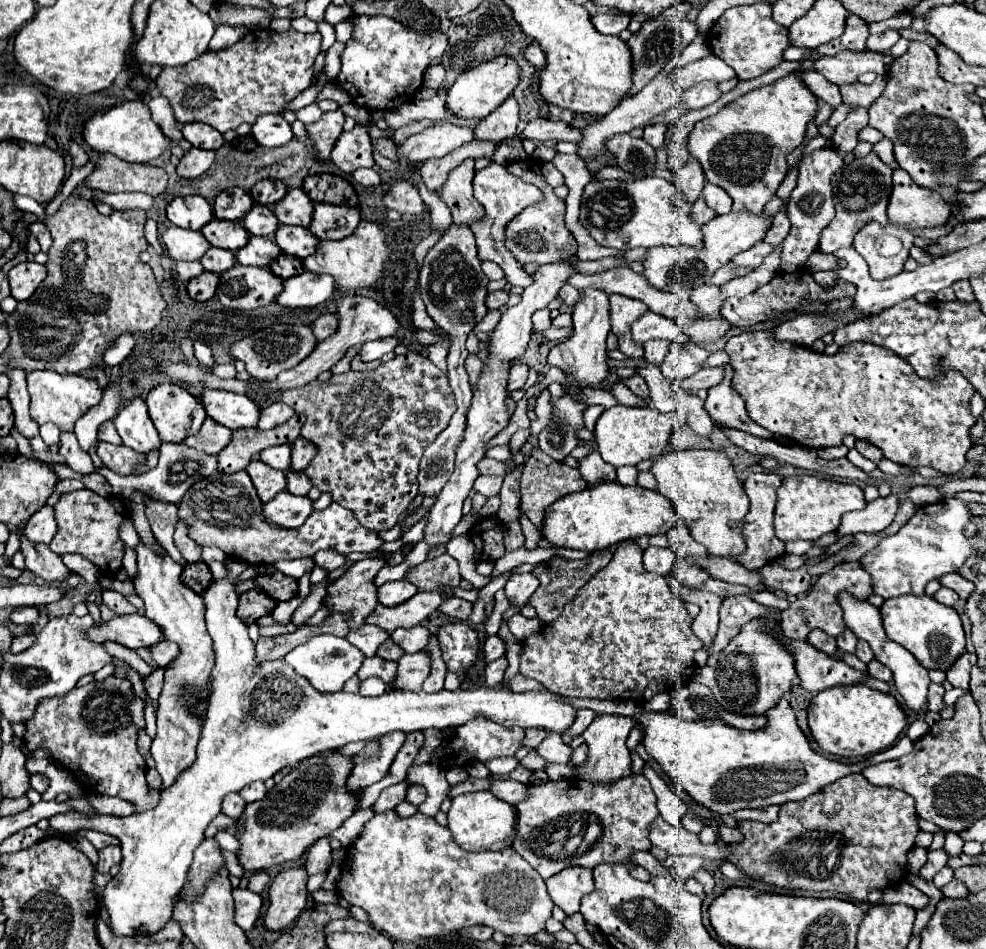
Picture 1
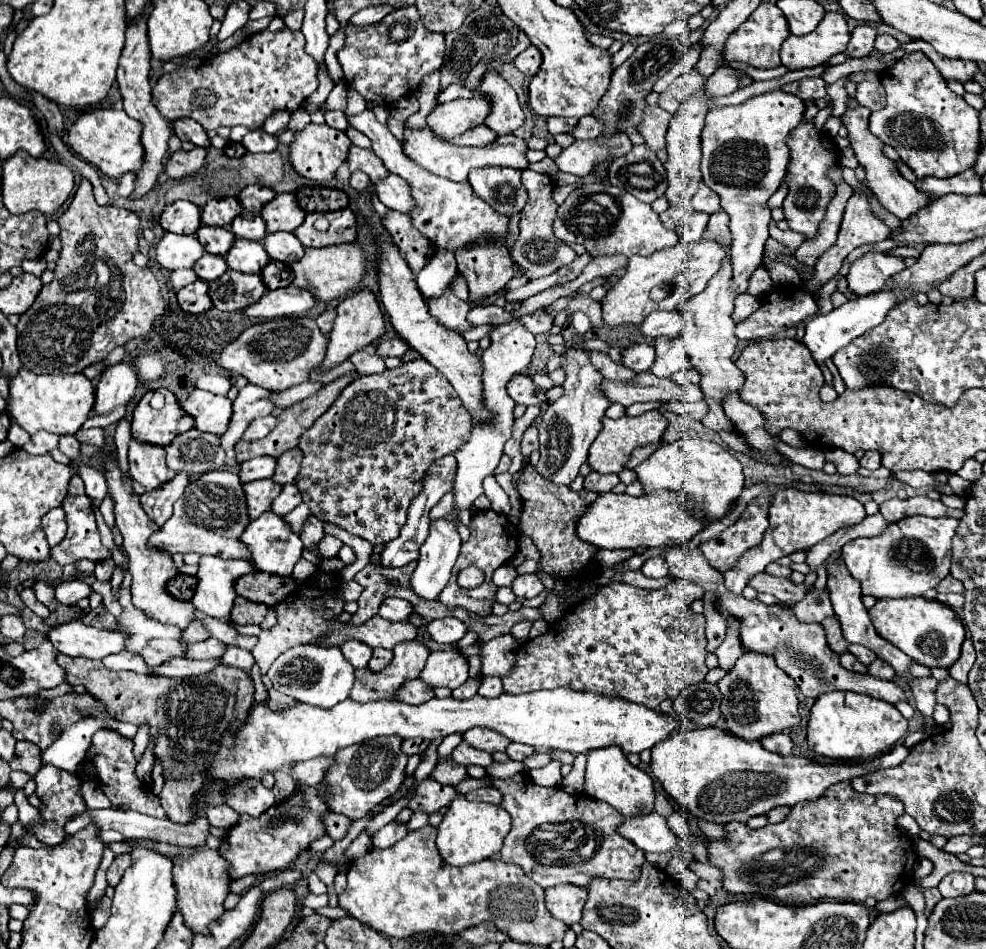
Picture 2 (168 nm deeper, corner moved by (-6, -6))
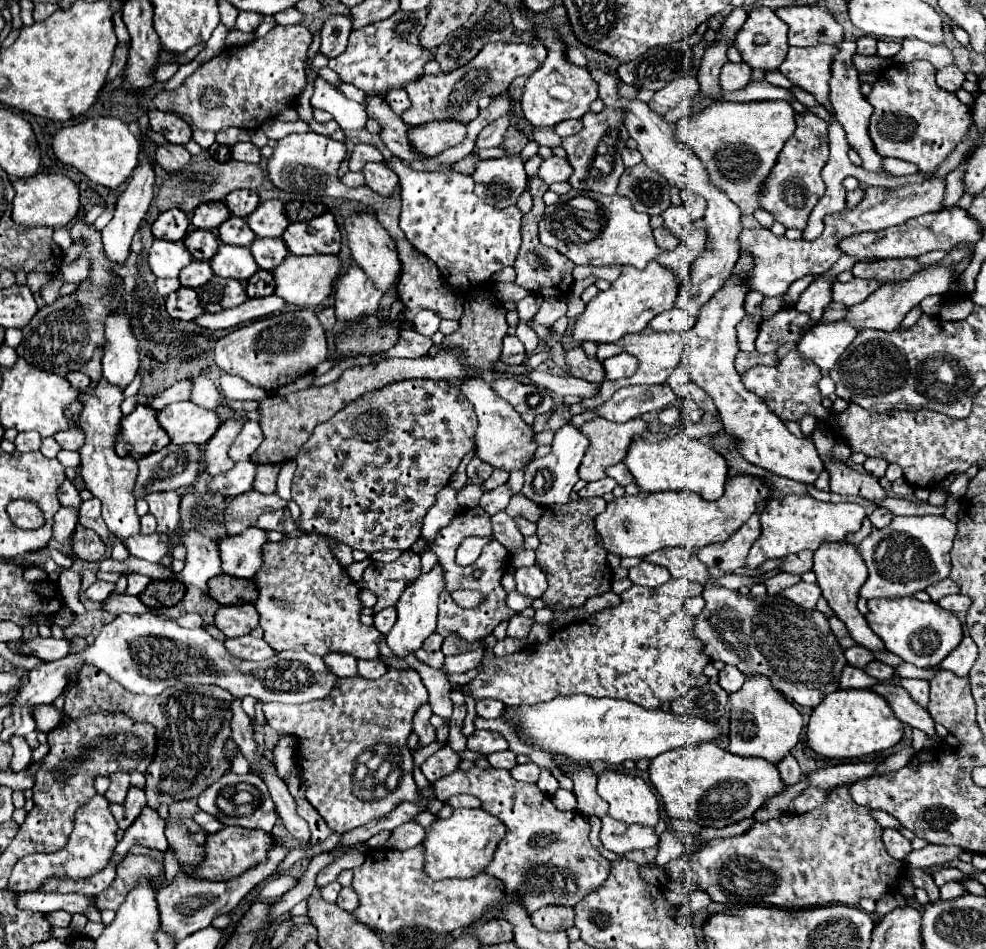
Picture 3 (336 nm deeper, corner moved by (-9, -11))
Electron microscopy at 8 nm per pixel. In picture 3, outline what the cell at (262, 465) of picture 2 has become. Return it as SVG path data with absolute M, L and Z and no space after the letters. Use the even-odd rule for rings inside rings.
M239 461L231 471L213 477L209 483L209 491L219 491L225 497L237 497L253 489L257 465L251 461Z

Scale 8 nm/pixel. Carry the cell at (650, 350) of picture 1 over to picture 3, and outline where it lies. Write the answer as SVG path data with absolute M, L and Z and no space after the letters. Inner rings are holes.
M623 351L615 357L605 359L603 367L605 367L607 379L621 379L621 377L631 377L637 371L639 361L633 355L629 355L627 351Z

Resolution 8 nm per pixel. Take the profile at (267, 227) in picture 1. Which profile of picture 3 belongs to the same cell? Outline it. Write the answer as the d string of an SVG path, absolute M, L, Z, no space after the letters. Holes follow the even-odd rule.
M229 217L225 223L219 225L217 233L219 233L219 241L229 245L249 247L257 239L257 235L247 227L247 221L243 217Z

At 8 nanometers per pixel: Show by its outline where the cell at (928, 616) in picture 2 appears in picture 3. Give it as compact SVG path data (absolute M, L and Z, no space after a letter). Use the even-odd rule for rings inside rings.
M915 597L871 599L869 613L865 617L873 633L885 643L887 651L917 667L939 665L959 645L959 639L963 639L961 621L949 611L943 611L935 601L923 603Z

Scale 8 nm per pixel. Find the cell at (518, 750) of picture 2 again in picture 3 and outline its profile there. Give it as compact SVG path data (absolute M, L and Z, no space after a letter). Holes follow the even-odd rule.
M503 751L503 753L491 753L489 755L489 763L495 769L511 769L517 765L517 755L513 751Z

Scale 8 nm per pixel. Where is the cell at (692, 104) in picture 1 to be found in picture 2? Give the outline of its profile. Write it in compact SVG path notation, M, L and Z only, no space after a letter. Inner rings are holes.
M730 66L718 68L706 82L706 90L712 96L728 96L738 88L738 76Z

